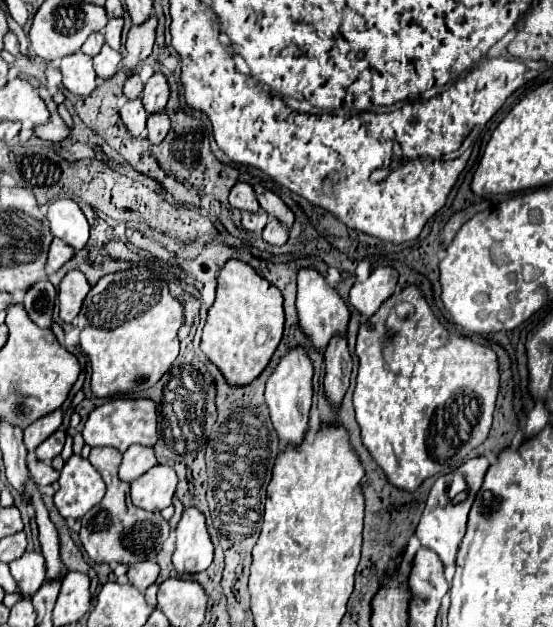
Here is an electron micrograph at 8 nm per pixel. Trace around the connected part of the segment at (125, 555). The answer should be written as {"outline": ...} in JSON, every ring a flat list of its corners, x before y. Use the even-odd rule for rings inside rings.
{"outline":[[94,447,90,451,88,461,92,463,92,467,104,479,106,495,98,505,94,505,80,519,82,521,80,541,82,541,84,549,86,549,86,553,96,563,132,565,132,563,146,561,146,559,152,561,160,553,162,543,168,539,168,533,170,533,168,521,160,513,144,511,144,509,136,507,130,501,130,495,128,495,130,483,124,483,124,481,118,479,118,467,120,467,120,461,122,461,122,453,120,451,116,451,112,447]]}

